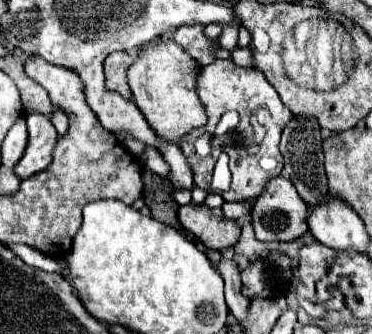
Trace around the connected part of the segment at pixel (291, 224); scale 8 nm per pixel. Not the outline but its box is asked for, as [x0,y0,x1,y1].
[251,176,309,242]

